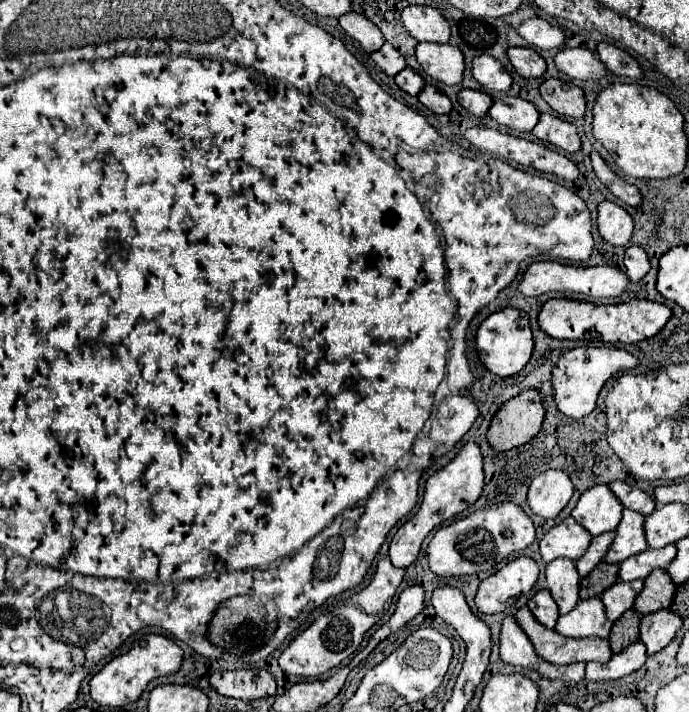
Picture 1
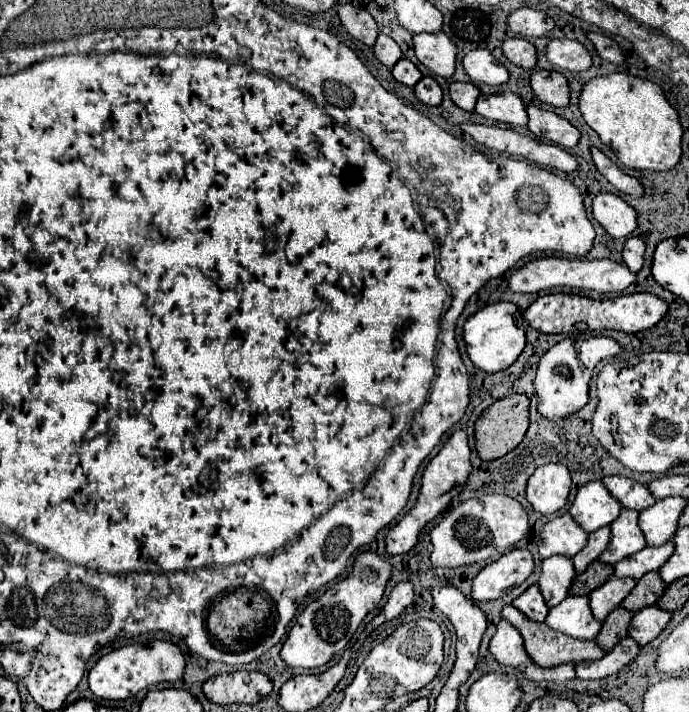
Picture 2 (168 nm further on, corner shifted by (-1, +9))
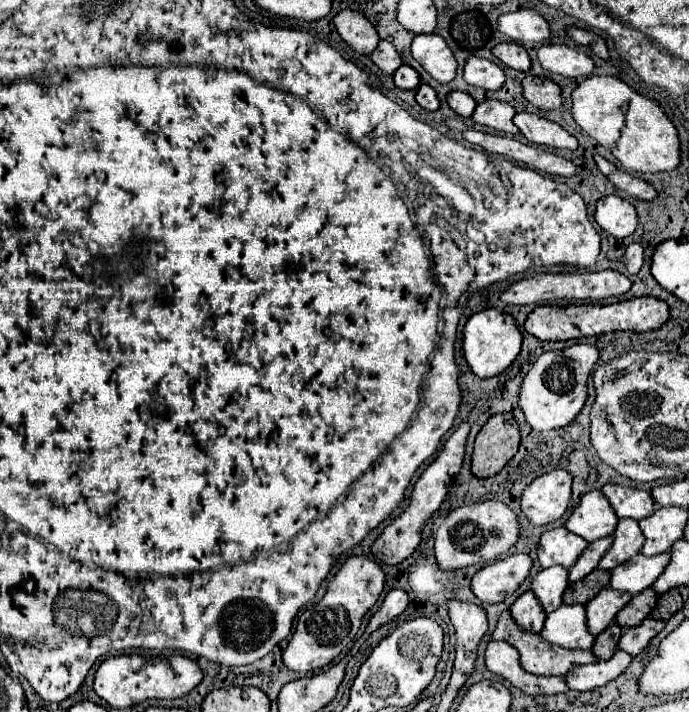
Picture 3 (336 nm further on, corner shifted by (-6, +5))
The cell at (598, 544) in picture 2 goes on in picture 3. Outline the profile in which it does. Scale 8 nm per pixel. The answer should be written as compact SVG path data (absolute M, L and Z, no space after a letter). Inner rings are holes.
M610 535L610 537L602 537L602 539L594 541L594 543L590 543L588 549L578 557L578 561L574 563L574 567L570 569L568 579L570 579L572 583L576 583L576 581L584 579L586 575L590 575L590 573L598 567L602 555L610 549L610 545L612 545L612 535Z

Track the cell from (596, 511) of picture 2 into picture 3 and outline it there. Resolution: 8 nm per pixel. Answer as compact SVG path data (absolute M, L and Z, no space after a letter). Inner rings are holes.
M600 489L586 493L580 505L566 521L566 529L580 535L588 543L604 535L612 535L616 525L618 525L618 515L614 513L610 501L604 497Z

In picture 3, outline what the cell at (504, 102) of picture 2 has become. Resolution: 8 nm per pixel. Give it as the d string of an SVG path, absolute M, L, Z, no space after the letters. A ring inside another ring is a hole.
M484 99L482 103L478 103L476 111L474 111L474 121L486 127L492 127L496 131L502 133L518 133L518 127L512 123L516 115L516 109L510 103L504 101L496 101L496 99Z

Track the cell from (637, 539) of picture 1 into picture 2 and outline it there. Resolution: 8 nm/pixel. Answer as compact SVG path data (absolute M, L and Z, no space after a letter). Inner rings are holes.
M621 509L619 517L611 523L611 541L601 553L599 561L615 565L623 557L629 557L645 547L645 537L637 525L637 511Z

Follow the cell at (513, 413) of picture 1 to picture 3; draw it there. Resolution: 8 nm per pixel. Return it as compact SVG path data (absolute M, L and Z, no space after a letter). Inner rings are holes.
M500 413L486 421L480 429L474 455L472 455L472 473L476 477L496 475L518 451L520 447L520 425L512 413Z

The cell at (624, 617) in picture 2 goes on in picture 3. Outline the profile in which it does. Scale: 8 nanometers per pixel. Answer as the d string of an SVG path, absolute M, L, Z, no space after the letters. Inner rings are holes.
M612 623L610 627L606 627L594 641L594 655L602 661L610 659L618 647L618 641L620 641L620 635L622 635L622 627L618 623Z

